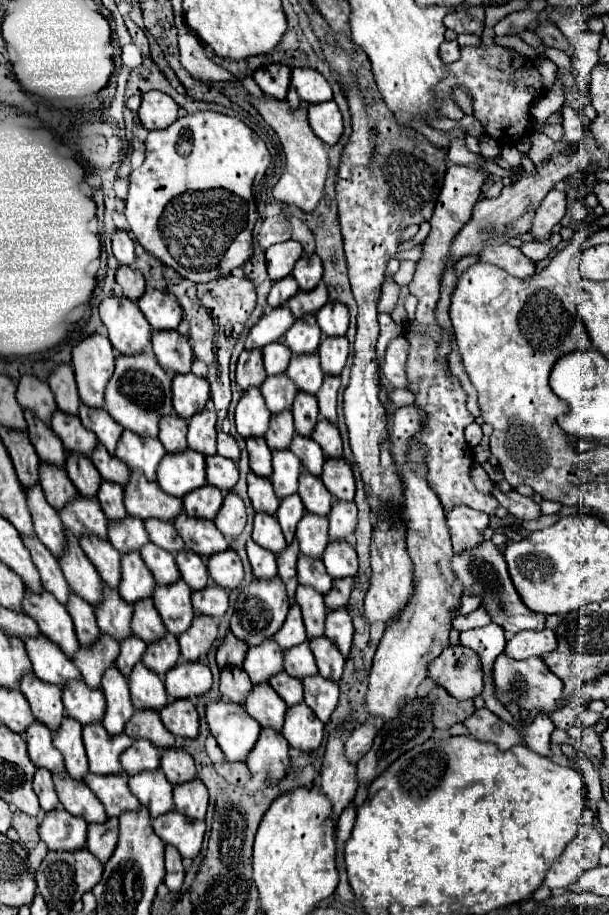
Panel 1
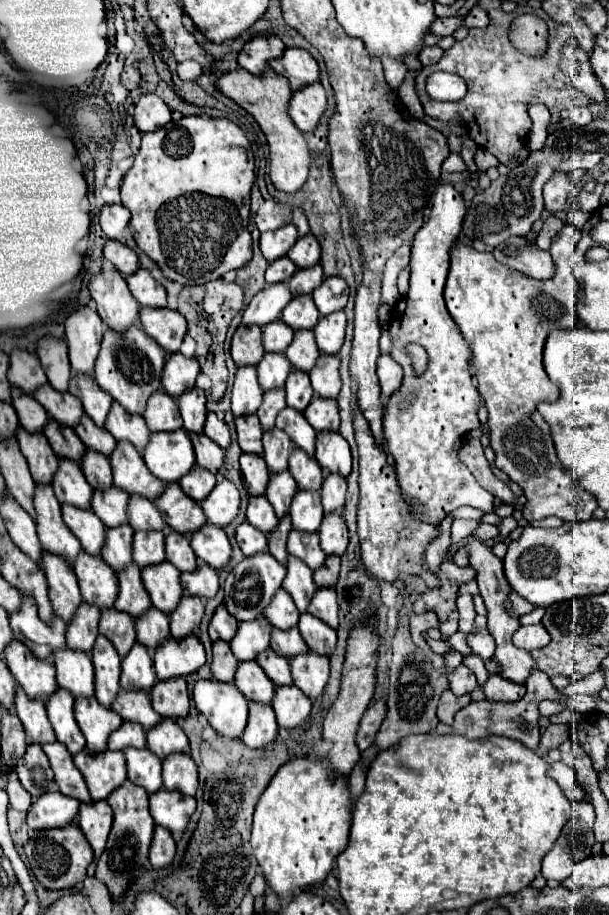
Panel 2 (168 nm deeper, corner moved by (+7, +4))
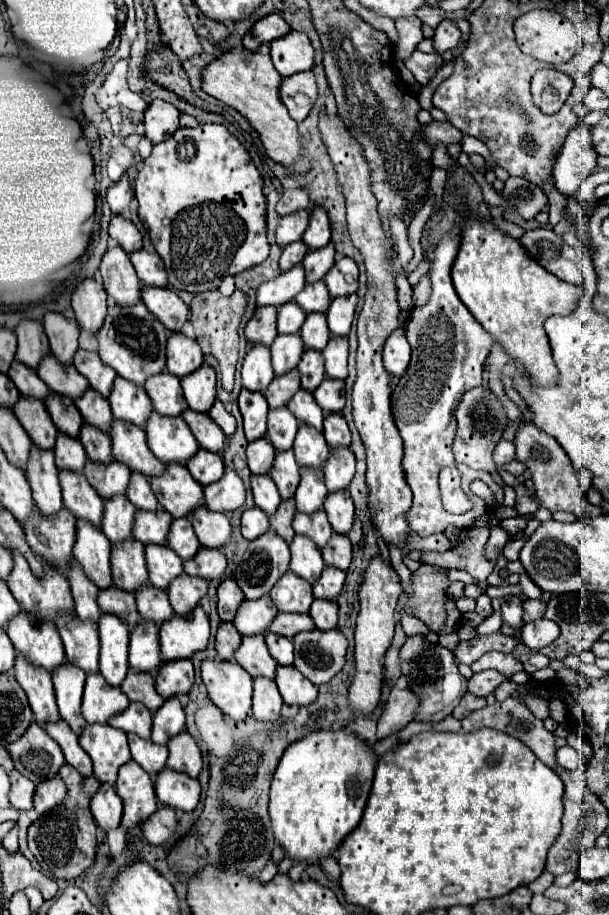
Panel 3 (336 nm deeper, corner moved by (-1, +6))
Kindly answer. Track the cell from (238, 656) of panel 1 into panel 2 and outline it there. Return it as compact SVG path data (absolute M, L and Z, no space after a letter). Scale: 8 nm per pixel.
M218 605L214 615L212 615L212 621L210 621L210 639L216 641L216 639L224 639L224 641L230 641L238 629L238 621L234 617L230 617L226 605Z

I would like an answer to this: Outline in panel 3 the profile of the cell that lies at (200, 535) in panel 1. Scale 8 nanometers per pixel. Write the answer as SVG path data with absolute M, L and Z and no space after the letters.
M168 467L162 479L150 479L152 491L174 519L190 517L198 507L204 505L204 491L198 481L192 479L186 467Z

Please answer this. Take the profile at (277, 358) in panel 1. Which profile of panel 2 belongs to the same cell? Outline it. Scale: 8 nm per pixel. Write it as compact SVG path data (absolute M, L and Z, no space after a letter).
M282 319L272 321L270 325L262 327L262 341L264 341L264 349L270 351L284 351L290 341L292 341L294 331L288 329L288 325L282 325Z

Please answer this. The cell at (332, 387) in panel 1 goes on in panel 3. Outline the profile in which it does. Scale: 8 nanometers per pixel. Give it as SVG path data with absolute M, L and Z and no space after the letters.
M330 339L326 351L322 351L326 361L326 377L344 381L348 377L348 339Z

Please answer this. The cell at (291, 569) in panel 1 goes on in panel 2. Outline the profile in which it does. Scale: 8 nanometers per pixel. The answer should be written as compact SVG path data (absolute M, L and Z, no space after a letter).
M284 515L284 517L280 519L280 525L268 533L268 551L270 551L270 553L276 557L276 561L282 563L282 565L286 565L286 561L288 561L286 539L288 539L290 529L292 529L290 517Z

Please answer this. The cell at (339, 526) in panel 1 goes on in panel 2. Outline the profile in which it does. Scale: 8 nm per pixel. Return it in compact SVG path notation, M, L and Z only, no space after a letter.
M326 473L322 481L322 505L324 511L340 511L344 507L344 495L346 495L346 479L338 477L338 473Z

